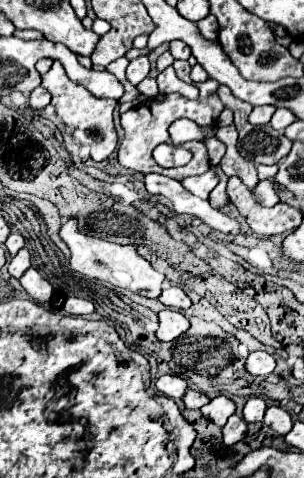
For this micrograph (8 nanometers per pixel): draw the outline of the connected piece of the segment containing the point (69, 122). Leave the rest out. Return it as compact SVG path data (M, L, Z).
M54 60L52 68L42 76L42 86L52 94L52 106L56 108L56 114L66 124L66 130L80 144L90 146L90 156L94 162L106 160L116 148L116 130L114 130L114 122L112 122L112 112L114 112L116 100L96 98L88 90L84 90L84 86L74 84L66 76L66 70L62 64L58 64L58 60Z

